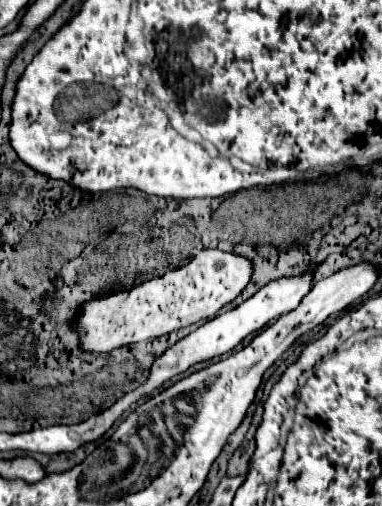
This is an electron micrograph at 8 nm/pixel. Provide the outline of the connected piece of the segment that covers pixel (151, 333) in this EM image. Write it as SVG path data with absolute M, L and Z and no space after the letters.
M202 249L196 257L192 257L186 265L168 271L162 277L154 277L150 281L140 283L140 287L134 287L130 291L120 291L118 301L84 301L76 315L68 319L68 327L80 335L80 349L88 353L110 353L124 345L142 343L146 339L168 335L176 329L184 329L194 325L196 321L214 317L224 305L232 303L252 281L254 263L244 257L222 249Z

